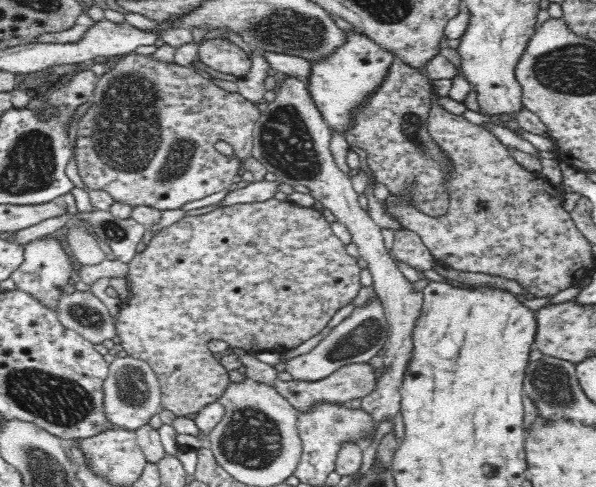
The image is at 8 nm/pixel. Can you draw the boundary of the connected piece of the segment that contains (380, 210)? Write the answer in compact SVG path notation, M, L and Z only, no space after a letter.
M350 147L350 150L353 150L359 156L359 168L363 171L368 177L368 182L364 193L368 198L368 214L373 218L373 222L380 228L386 230L399 230L403 228L400 226L397 219L393 215L389 215L387 207L383 204L383 201L373 195L374 185L376 182L375 175L371 173L369 165L367 165L365 151L363 149L357 149L357 147Z

